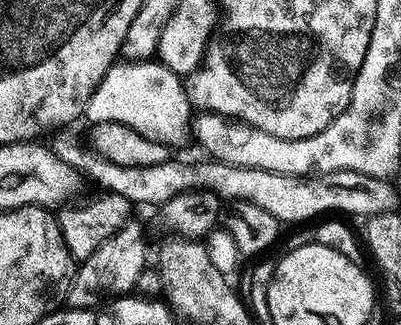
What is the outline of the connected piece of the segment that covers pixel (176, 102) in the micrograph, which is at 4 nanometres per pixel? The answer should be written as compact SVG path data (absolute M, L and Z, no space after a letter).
M158 60L150 62L116 62L107 70L106 76L96 86L94 93L85 106L85 119L89 123L114 121L136 130L138 134L175 150L190 138L190 127L194 122L194 107L188 101L188 91L181 77L170 72Z

